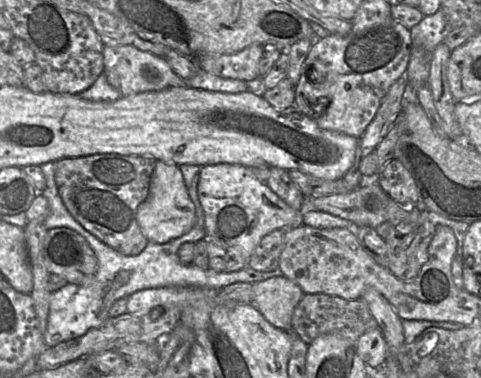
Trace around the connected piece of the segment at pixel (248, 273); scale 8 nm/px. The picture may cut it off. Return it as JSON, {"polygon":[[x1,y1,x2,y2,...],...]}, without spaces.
{"polygon":[[47,162,41,166,46,185,41,193,49,204,50,213,43,223,47,230,65,227,80,234,95,253,98,261,98,269,92,279,82,285,66,284,60,290,51,294,49,301,49,313,45,343,48,348,53,348,63,342,81,337,88,331,101,327,109,318,109,310,114,302,121,298,128,298,135,292,166,286,174,287,200,287,220,290,238,282,256,283,270,278,278,277,281,271,270,272,257,271,249,266,234,272,216,272,211,269,202,270,194,265,181,263,178,257,178,249,184,243,197,243,206,239,204,227,204,212,198,199,197,187,199,174,196,174,188,188,188,193,195,203,196,221,193,227,184,235,165,244,157,244,148,241,144,250,136,256,125,256,111,247,105,245,95,236,85,230,66,209,55,182,55,163]]}

